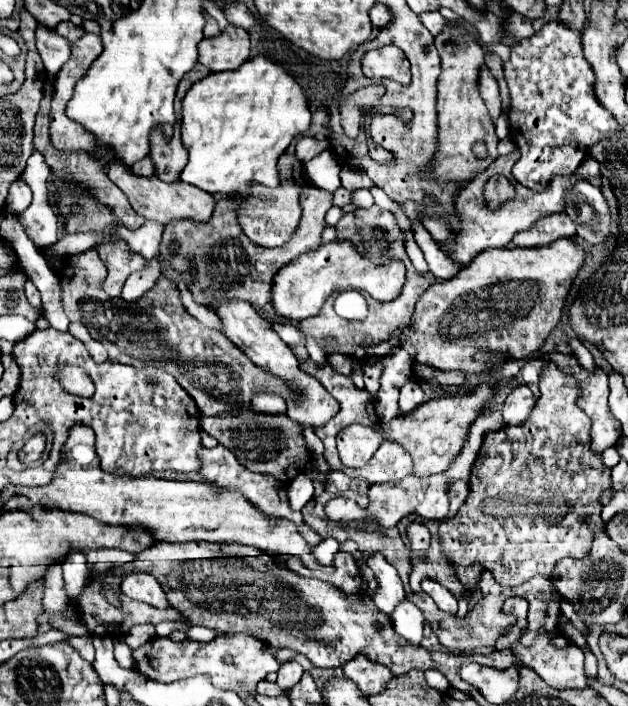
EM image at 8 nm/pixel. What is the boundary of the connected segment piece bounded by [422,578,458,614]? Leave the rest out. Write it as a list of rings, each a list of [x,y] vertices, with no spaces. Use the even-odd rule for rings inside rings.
[[[424,578],[424,580],[422,580],[422,590],[434,598],[434,602],[436,602],[436,606],[438,606],[440,610],[450,612],[450,614],[456,614],[456,610],[458,610],[458,600],[456,600],[456,596],[454,596],[446,586],[442,586],[438,580],[434,580],[434,578]]]

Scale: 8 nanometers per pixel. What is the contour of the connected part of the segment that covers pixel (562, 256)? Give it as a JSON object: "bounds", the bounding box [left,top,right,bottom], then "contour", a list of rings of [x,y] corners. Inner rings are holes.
{"bounds":[402,238,586,374],"contour":[[[560,238],[548,246],[534,248],[492,248],[480,252],[468,268],[456,274],[450,280],[436,280],[418,300],[410,326],[414,330],[402,334],[402,346],[412,350],[412,358],[420,356],[420,362],[426,362],[438,370],[462,370],[472,374],[484,374],[484,366],[476,366],[472,356],[478,348],[490,350],[508,350],[512,358],[532,356],[548,338],[552,328],[560,322],[562,310],[566,306],[572,280],[578,276],[578,270],[584,266],[586,252],[574,238]]]}

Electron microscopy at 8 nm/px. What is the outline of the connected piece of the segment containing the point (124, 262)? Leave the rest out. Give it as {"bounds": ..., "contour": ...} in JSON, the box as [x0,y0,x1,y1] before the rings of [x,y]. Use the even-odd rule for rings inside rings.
{"bounds":[96,240,148,296],"contour":[[[124,240],[102,242],[96,246],[100,260],[106,264],[108,278],[104,282],[104,290],[108,296],[120,296],[120,290],[128,278],[128,274],[144,268],[148,264],[146,258],[132,252]]]}

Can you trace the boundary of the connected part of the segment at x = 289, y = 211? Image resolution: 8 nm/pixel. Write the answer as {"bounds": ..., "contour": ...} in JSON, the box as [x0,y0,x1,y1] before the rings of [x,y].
{"bounds":[236,152,304,248],"contour":[[[284,152],[278,158],[278,170],[284,170],[280,174],[280,184],[276,188],[262,188],[256,186],[256,190],[252,190],[252,198],[248,198],[248,202],[240,202],[240,198],[236,198],[236,202],[240,204],[240,226],[244,230],[244,234],[260,244],[260,246],[268,246],[268,248],[276,248],[276,246],[284,246],[294,232],[298,230],[300,218],[302,218],[302,206],[300,206],[300,192],[304,188],[304,168],[302,162],[290,154]]]}

